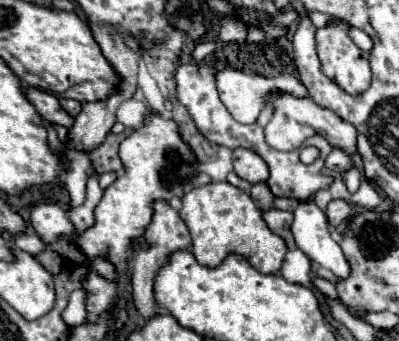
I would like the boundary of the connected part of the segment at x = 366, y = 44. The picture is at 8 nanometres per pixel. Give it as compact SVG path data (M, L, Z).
M350 29L350 37L352 37L352 41L362 49L362 51L372 51L372 47L374 47L374 43L372 43L372 39L370 39L370 35L366 35L362 29Z

